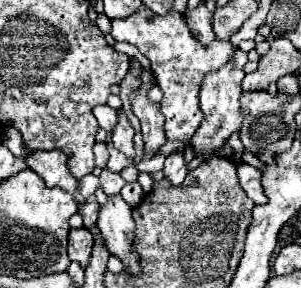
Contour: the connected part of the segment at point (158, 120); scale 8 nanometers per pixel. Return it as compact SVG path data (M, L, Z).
M146 68L140 72L140 88L130 94L132 102L132 112L138 116L140 126L142 126L142 138L146 146L144 160L150 160L158 148L166 142L164 134L164 116L160 112L160 104L152 102L148 98L148 90L154 86L154 74Z

